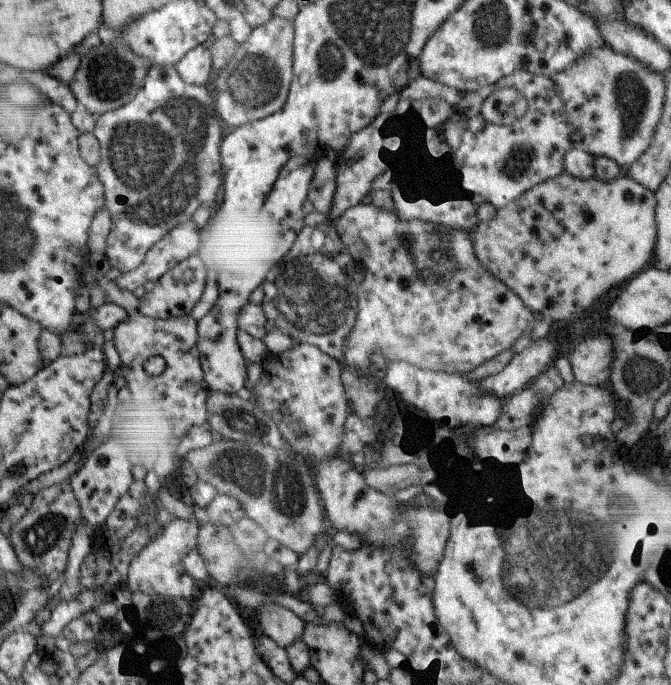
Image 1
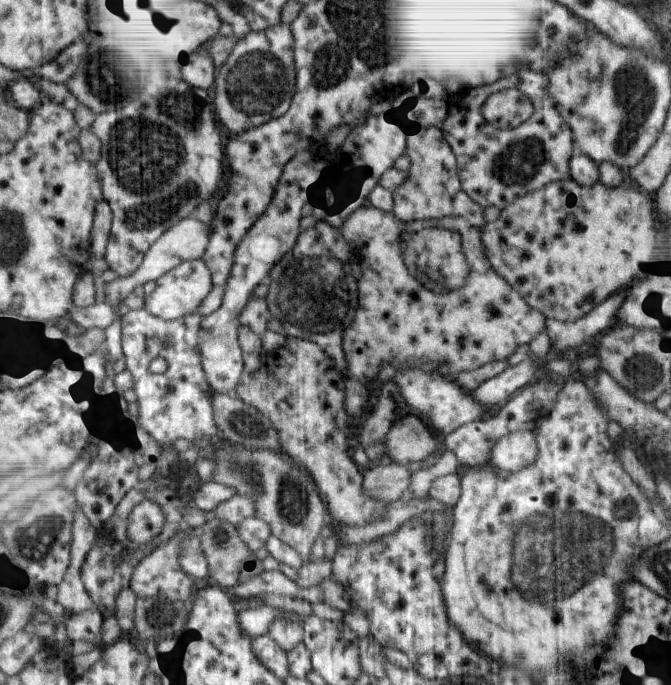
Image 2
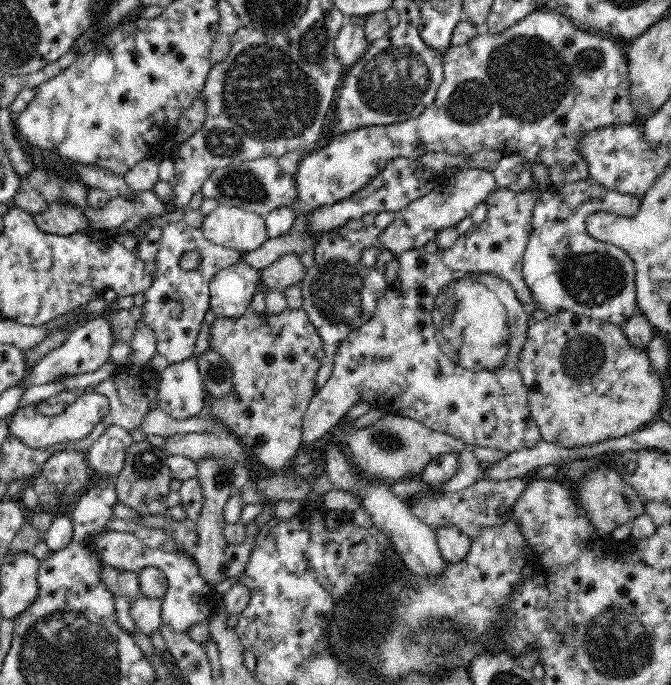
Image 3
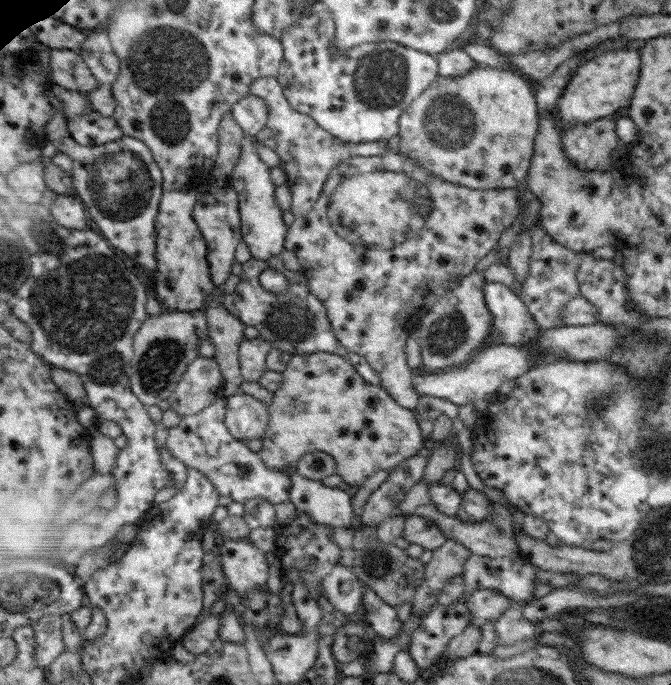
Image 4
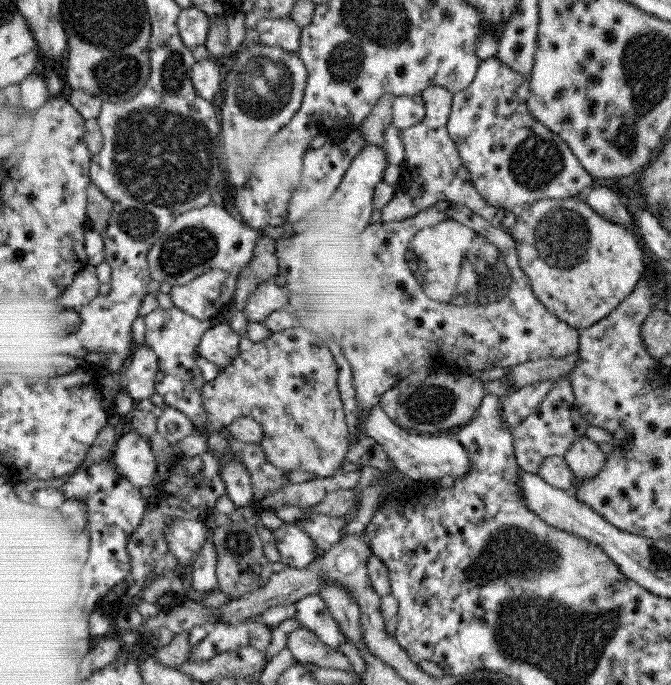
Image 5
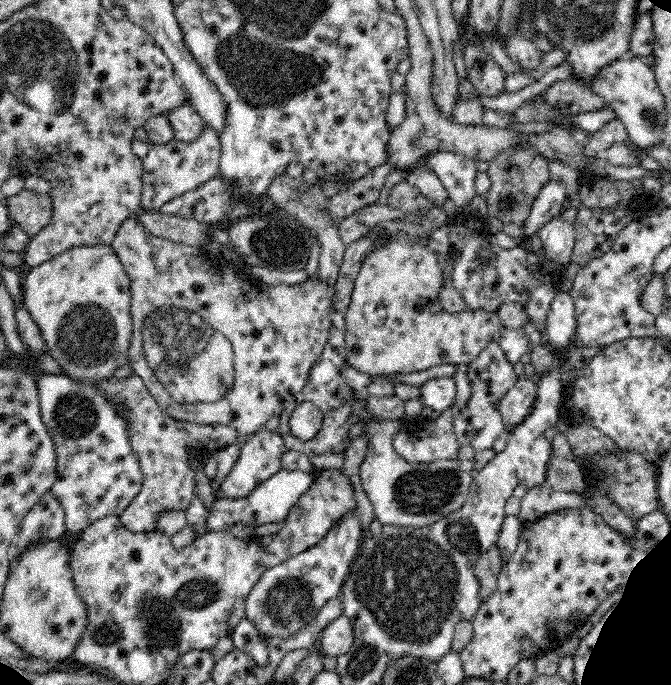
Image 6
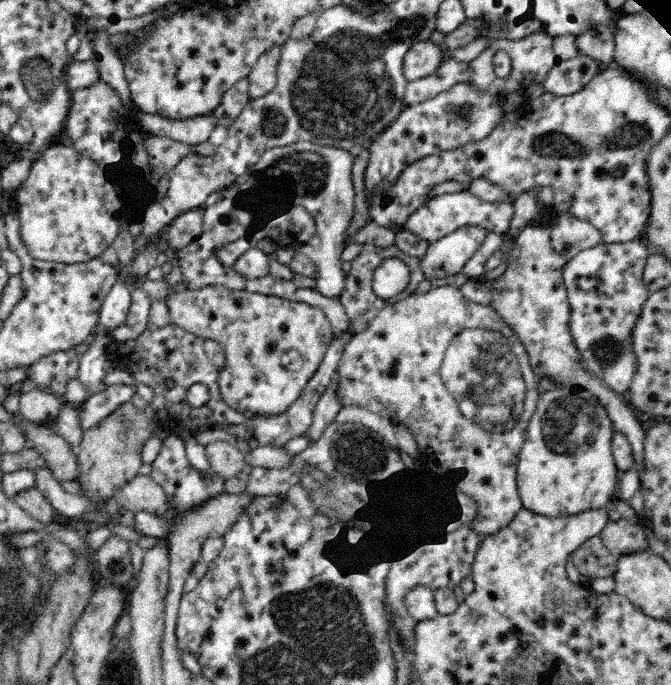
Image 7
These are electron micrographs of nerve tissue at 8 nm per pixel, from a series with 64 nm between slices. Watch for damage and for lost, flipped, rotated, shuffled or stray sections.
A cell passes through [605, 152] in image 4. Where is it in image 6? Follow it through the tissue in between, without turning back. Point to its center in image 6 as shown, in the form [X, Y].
[31, 211]

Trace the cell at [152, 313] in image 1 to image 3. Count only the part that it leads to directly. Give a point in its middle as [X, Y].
[238, 230]

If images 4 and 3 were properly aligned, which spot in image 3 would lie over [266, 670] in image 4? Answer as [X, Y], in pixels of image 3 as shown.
[7, 408]

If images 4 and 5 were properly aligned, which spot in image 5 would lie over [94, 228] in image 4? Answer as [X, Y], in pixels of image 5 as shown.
[215, 104]

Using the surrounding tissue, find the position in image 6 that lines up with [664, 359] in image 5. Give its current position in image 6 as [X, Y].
[47, 185]

